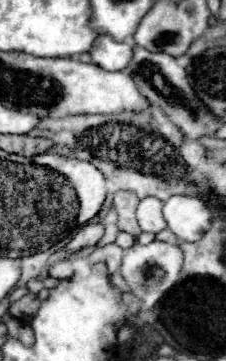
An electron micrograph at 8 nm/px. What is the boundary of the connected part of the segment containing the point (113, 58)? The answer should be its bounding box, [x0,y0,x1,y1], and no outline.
[89,36,133,70]

